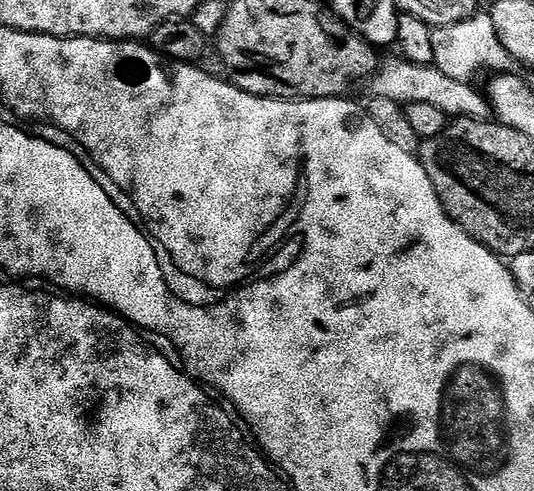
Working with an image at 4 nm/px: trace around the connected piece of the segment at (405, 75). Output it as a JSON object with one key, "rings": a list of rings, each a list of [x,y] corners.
{"rings":[[[403,59],[396,61],[385,60],[380,68],[370,78],[370,91],[372,97],[394,99],[399,105],[409,106],[414,103],[430,103],[440,108],[450,119],[457,117],[475,117],[484,119],[489,116],[490,102],[483,92],[475,89],[472,81],[459,81],[450,79],[443,71],[438,71],[434,64],[423,65],[412,63]]]}

